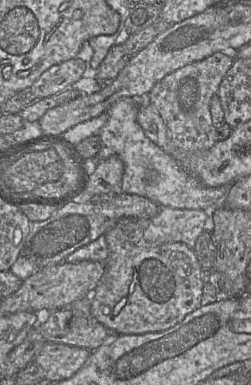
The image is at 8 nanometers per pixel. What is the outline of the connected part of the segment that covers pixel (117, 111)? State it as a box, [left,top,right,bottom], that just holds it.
[88,97,229,211]

